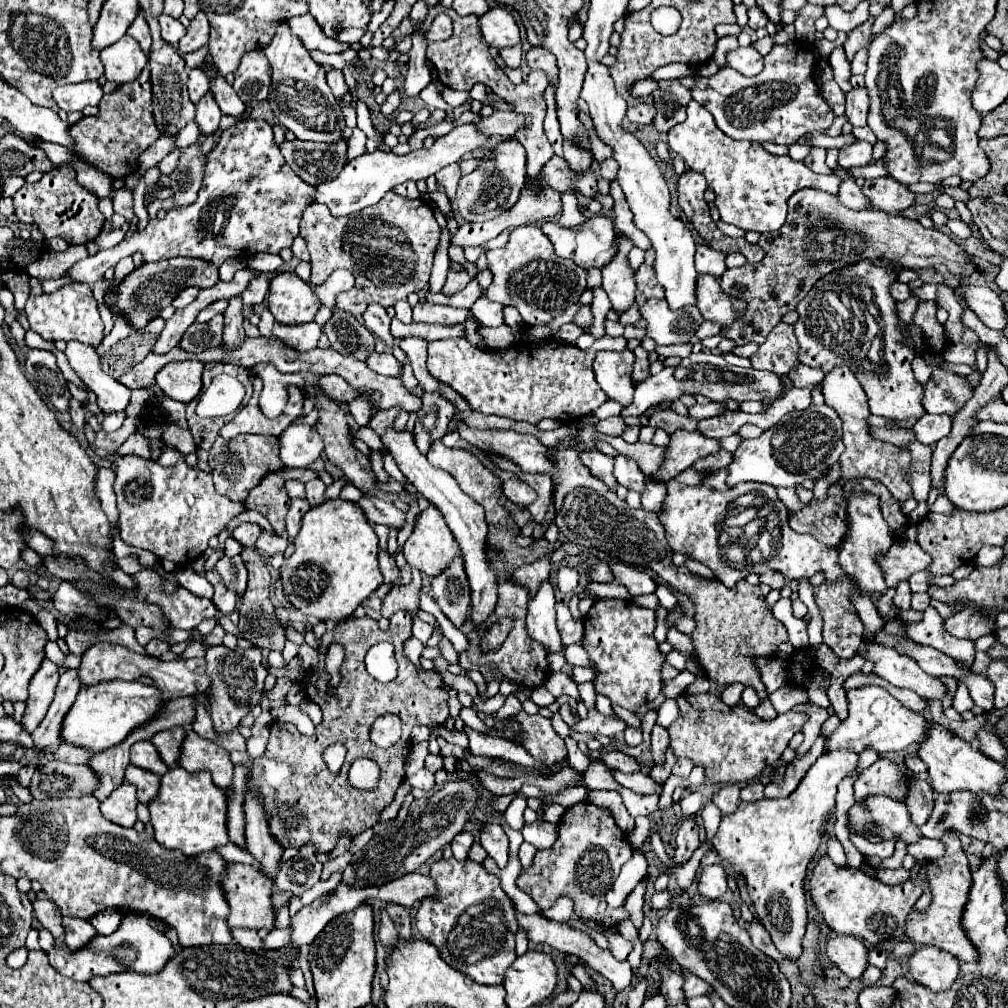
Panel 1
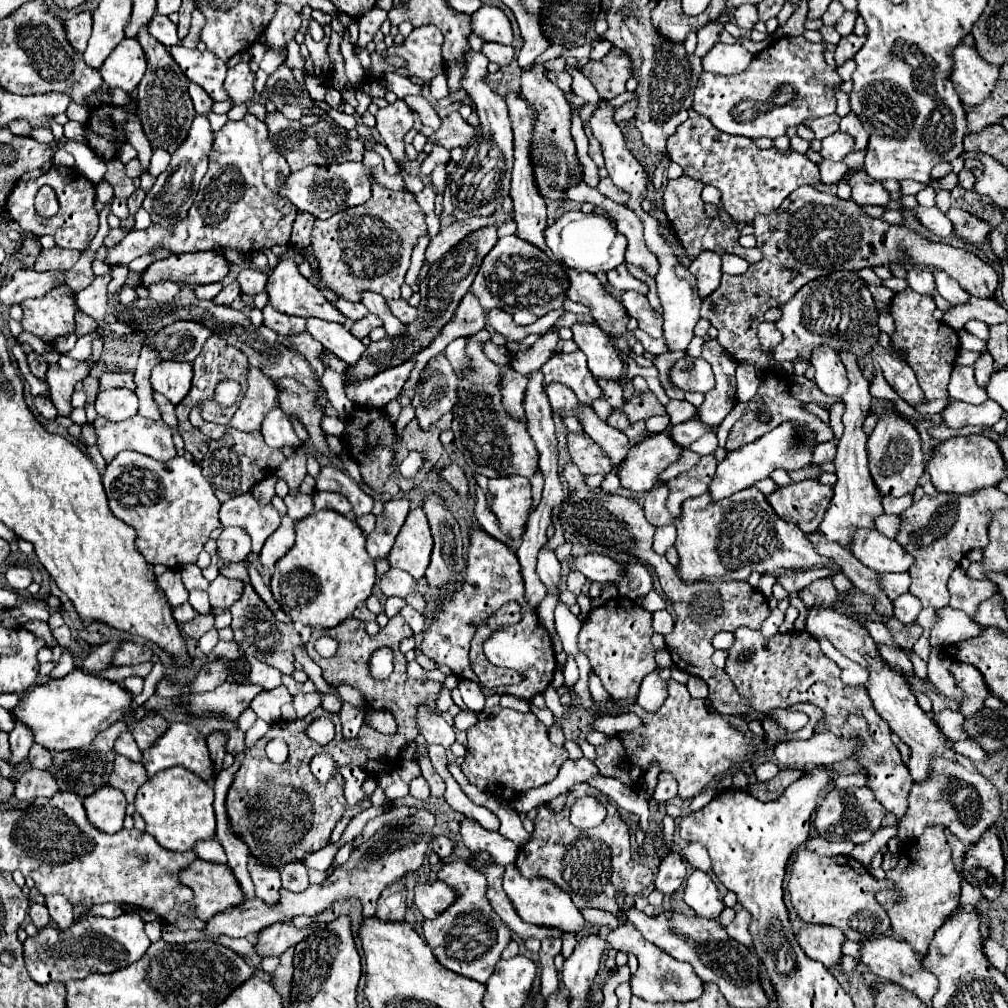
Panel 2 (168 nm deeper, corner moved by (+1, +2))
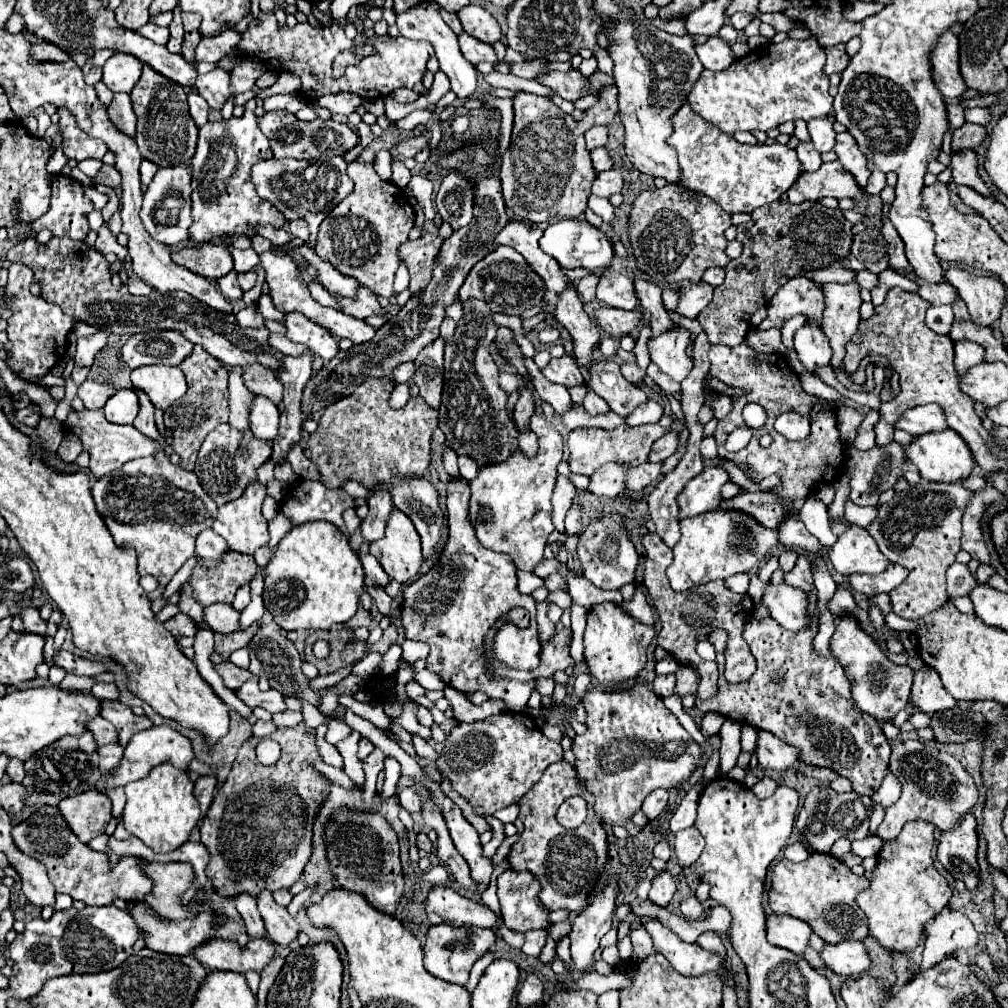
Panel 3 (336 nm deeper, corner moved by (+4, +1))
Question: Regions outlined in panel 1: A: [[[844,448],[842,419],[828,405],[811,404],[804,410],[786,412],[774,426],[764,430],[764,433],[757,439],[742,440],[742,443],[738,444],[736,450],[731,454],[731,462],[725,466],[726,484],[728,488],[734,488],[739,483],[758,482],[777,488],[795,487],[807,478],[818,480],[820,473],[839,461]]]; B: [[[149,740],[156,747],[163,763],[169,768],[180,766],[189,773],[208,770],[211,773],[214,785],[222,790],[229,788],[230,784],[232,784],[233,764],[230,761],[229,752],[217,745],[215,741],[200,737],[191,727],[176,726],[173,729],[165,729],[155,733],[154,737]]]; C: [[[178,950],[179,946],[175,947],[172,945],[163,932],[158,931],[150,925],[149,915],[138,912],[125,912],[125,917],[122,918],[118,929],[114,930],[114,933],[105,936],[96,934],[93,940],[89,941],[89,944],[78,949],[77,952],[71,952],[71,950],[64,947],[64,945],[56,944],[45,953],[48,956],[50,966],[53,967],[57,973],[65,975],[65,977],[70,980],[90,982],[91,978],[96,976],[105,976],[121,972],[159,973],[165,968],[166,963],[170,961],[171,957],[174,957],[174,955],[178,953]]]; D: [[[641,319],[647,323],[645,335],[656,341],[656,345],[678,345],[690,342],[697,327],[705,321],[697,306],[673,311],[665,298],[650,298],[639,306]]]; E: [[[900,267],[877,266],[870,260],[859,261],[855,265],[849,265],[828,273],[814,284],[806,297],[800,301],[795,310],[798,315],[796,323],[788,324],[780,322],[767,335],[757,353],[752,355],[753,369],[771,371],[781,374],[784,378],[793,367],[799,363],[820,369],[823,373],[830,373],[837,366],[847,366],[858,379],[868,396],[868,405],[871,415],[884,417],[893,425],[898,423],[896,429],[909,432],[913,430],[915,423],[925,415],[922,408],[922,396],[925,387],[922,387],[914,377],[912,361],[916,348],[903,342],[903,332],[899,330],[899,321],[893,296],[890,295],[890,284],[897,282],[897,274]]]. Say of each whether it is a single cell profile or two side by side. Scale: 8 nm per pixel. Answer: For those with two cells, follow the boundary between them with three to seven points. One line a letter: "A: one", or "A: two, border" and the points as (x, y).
A: one
B: two, border (186, 727), (184, 740), (180, 745), (180, 754), (177, 757), (177, 765)
C: one
D: one
E: two, border (793, 325), (793, 333), (798, 344), (797, 359), (799, 362)

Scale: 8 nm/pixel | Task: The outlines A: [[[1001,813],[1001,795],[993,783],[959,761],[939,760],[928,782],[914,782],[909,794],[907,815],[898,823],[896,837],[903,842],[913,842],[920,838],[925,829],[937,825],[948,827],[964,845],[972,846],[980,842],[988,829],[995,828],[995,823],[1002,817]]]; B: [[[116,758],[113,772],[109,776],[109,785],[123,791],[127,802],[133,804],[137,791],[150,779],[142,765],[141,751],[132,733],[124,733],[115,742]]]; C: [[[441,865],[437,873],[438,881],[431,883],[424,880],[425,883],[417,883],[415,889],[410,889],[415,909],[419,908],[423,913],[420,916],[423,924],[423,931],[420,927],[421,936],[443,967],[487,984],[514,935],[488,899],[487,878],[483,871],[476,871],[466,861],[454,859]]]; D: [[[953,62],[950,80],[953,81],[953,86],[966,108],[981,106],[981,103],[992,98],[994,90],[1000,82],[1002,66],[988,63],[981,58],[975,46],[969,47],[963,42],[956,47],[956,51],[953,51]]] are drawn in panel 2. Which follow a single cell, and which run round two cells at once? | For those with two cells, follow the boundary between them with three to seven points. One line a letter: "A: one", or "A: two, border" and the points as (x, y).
A: one
B: two, border (116, 754), (118, 753), (131, 760), (141, 762)
C: two, border (438, 881), (444, 882), (454, 892), (455, 897), (452, 903), (435, 918), (421, 919)
D: one

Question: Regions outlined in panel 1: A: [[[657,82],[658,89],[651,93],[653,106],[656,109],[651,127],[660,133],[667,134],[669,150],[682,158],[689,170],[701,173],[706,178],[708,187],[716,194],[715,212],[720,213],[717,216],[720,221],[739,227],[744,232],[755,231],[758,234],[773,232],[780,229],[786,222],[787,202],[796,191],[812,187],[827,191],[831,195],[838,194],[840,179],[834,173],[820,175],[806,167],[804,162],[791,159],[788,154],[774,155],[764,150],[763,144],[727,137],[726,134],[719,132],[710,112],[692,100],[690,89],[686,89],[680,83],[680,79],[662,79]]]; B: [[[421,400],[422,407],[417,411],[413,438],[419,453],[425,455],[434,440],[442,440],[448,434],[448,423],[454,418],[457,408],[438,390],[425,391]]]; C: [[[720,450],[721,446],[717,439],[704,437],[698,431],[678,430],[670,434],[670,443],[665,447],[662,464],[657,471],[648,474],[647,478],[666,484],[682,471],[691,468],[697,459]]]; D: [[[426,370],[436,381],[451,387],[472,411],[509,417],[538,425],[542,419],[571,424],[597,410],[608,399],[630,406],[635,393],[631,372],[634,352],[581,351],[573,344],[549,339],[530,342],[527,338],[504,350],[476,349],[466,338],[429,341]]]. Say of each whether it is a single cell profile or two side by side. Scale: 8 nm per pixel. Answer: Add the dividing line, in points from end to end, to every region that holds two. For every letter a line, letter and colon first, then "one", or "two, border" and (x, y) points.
A: two, border (692, 100), (686, 106), (685, 119), (676, 124), (667, 133)
B: one
C: one
D: two, border (597, 352), (593, 356), (591, 369), (595, 381), (609, 398)

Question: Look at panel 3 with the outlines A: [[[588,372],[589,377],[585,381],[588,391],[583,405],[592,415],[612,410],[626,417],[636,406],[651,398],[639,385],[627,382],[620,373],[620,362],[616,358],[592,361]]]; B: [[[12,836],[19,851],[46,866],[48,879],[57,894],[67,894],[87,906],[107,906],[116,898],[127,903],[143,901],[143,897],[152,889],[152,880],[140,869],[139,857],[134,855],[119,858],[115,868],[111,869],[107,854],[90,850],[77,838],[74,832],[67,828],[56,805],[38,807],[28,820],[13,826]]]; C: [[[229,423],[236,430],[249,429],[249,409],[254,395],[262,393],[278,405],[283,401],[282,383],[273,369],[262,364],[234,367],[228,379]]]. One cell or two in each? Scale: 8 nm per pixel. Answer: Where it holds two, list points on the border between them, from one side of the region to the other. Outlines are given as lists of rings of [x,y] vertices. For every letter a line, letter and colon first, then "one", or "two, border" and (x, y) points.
A: two, border (588, 390), (597, 393), (611, 409)
B: one
C: two, border (241, 367), (242, 381), (253, 395)

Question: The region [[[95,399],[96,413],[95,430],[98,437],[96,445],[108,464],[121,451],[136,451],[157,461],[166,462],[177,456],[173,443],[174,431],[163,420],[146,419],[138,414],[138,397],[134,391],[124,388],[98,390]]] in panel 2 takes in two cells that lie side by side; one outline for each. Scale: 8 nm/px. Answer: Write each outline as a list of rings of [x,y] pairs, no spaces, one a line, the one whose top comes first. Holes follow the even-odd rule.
[[[124,388],[98,390],[95,399],[96,413],[108,421],[123,421],[138,414],[138,397]]]
[[[137,414],[130,419],[114,422],[97,416],[92,425],[95,426],[98,437],[96,445],[107,464],[125,450],[136,451],[161,462],[169,461],[177,456],[177,449],[172,437],[174,431],[163,420],[146,419],[141,414]]]

